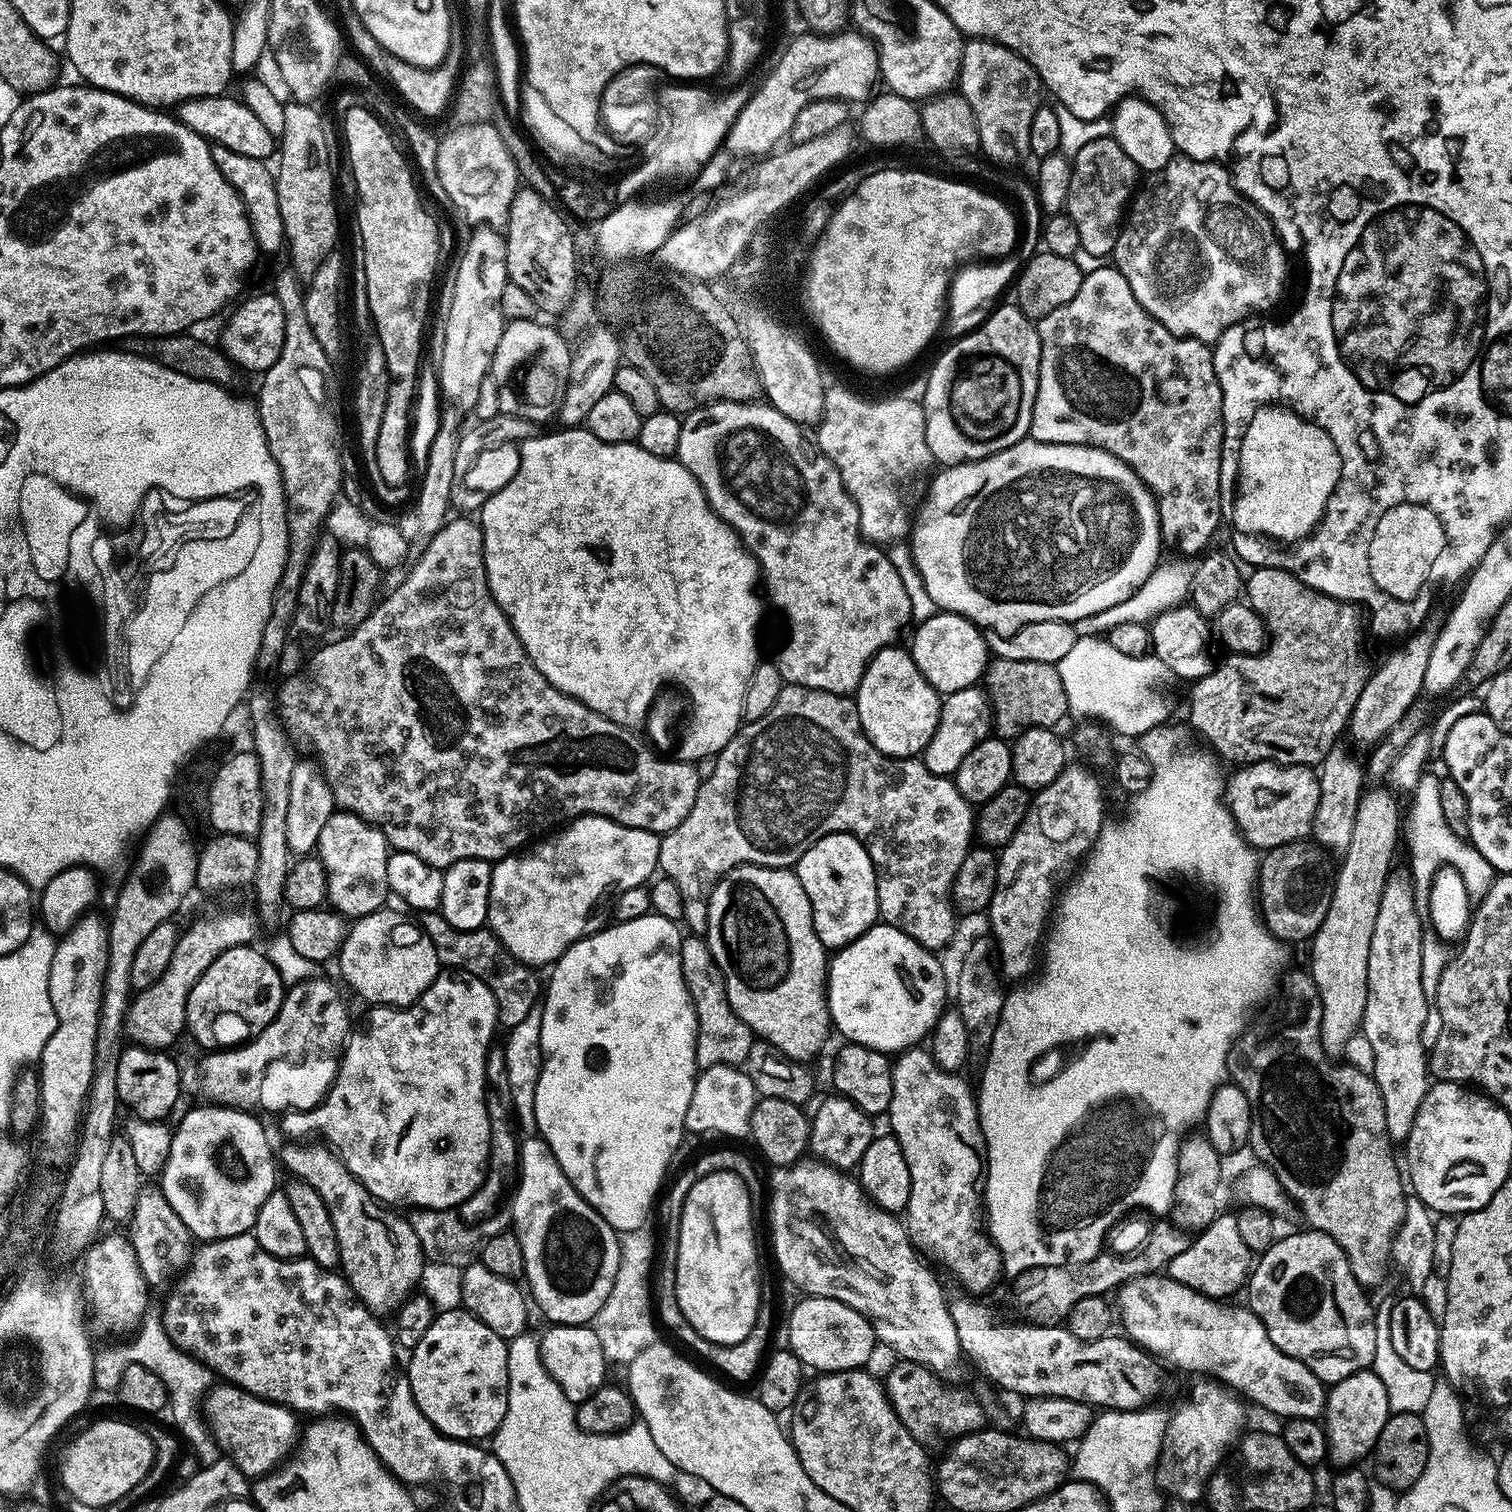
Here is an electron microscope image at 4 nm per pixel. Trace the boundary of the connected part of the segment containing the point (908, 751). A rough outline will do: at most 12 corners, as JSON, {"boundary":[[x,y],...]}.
{"boundary":[[907,647],[878,650],[854,699],[886,756],[934,738],[941,693]]}

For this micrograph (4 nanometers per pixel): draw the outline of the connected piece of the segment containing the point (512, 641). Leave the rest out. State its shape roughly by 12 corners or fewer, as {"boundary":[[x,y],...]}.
{"boundary":[[449,519],[278,691],[333,801],[441,870],[695,763],[536,669]]}

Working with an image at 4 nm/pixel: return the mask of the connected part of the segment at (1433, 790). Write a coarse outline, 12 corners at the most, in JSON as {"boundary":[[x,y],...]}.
{"boundary":[[1439,775],[1411,795],[1408,844],[1416,872],[1458,870],[1469,897],[1488,892],[1494,869],[1455,836],[1438,803]]}

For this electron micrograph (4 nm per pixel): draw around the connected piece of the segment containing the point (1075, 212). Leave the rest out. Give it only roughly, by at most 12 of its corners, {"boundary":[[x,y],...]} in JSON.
{"boundary":[[1111,136],[1071,157],[1080,249],[1111,257],[1138,169]]}

